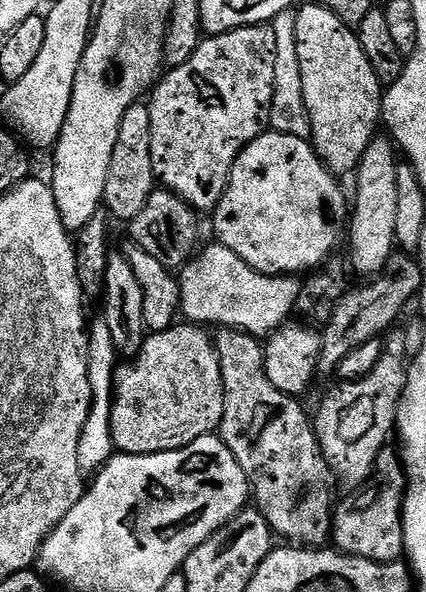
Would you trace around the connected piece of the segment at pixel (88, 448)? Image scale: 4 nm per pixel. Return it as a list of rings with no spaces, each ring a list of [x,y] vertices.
[[[96,319],[96,322],[91,322],[88,335],[88,370],[90,371],[92,406],[86,415],[86,427],[82,427],[82,439],[78,439],[78,467],[84,475],[99,473],[117,452],[112,438],[112,395],[117,368],[118,354],[114,341],[110,339],[110,331],[107,330],[103,319]]]

